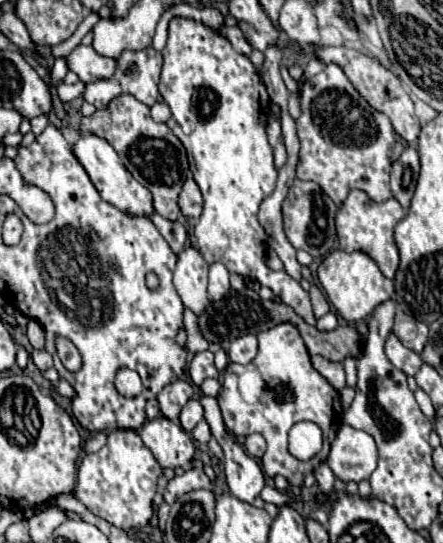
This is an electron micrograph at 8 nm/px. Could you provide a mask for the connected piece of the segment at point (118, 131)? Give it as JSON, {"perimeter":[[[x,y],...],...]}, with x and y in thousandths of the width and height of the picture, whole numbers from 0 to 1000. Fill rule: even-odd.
{"perimeter":[[[271,173],[239,199],[217,203],[203,217],[185,217],[181,239],[244,258],[289,317],[343,354],[352,390],[379,405],[402,405],[402,357],[429,320],[420,276],[375,228],[357,228],[339,217],[339,199],[330,192],[307,184],[298,173]]]}

